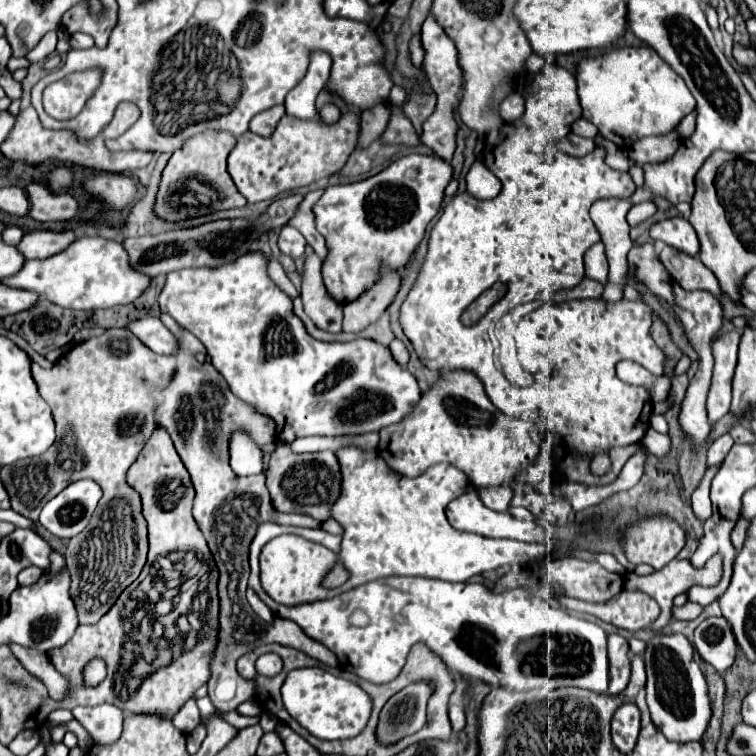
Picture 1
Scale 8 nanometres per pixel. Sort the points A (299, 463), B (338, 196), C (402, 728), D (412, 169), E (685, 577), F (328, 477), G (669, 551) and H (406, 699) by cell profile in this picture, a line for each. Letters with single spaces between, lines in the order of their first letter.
A F
B D
C H
E
G

